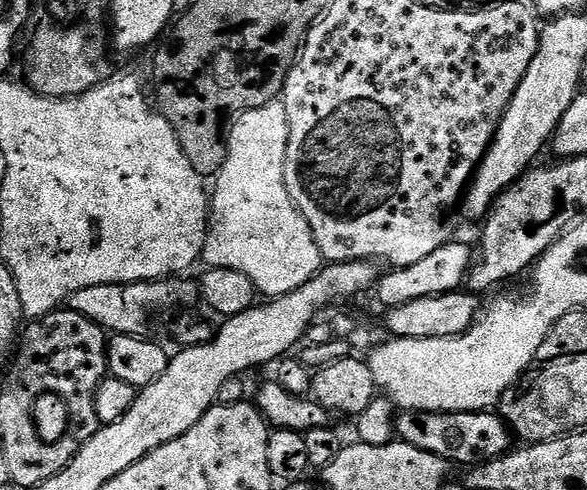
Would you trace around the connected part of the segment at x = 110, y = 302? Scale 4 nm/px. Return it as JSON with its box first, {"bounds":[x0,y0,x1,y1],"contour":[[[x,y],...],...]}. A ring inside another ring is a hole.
{"bounds":[67,277,199,335],"contour":[[[170,277],[167,279],[152,279],[149,283],[127,283],[127,284],[120,284],[120,283],[112,283],[111,285],[95,285],[91,289],[79,289],[79,293],[75,293],[71,296],[69,300],[67,300],[67,307],[68,310],[74,311],[75,313],[79,313],[83,317],[87,317],[91,321],[95,321],[98,325],[105,328],[106,332],[109,333],[116,333],[119,335],[141,335],[144,332],[145,322],[149,319],[149,307],[181,307],[177,309],[185,309],[188,303],[197,303],[199,299],[199,287],[196,282],[188,283],[185,280],[185,277]]]}

